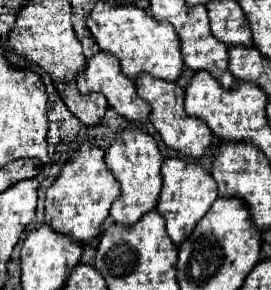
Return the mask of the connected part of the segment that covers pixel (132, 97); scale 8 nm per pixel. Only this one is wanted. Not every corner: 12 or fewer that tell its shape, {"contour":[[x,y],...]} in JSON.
{"contour":[[101,51],[79,73],[77,87],[105,95],[131,123],[151,113],[119,61]]}

